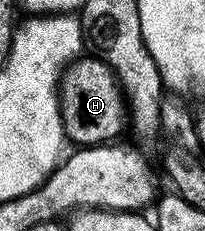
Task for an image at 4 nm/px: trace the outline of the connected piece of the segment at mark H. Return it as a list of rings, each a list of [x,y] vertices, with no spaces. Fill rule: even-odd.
[[[91,54],[81,55],[64,69],[58,85],[60,97],[60,121],[64,124],[64,135],[69,141],[73,140],[76,146],[95,146],[115,141],[115,136],[126,128],[126,101],[124,93],[120,90],[120,81],[115,72],[106,62],[97,60]]]

